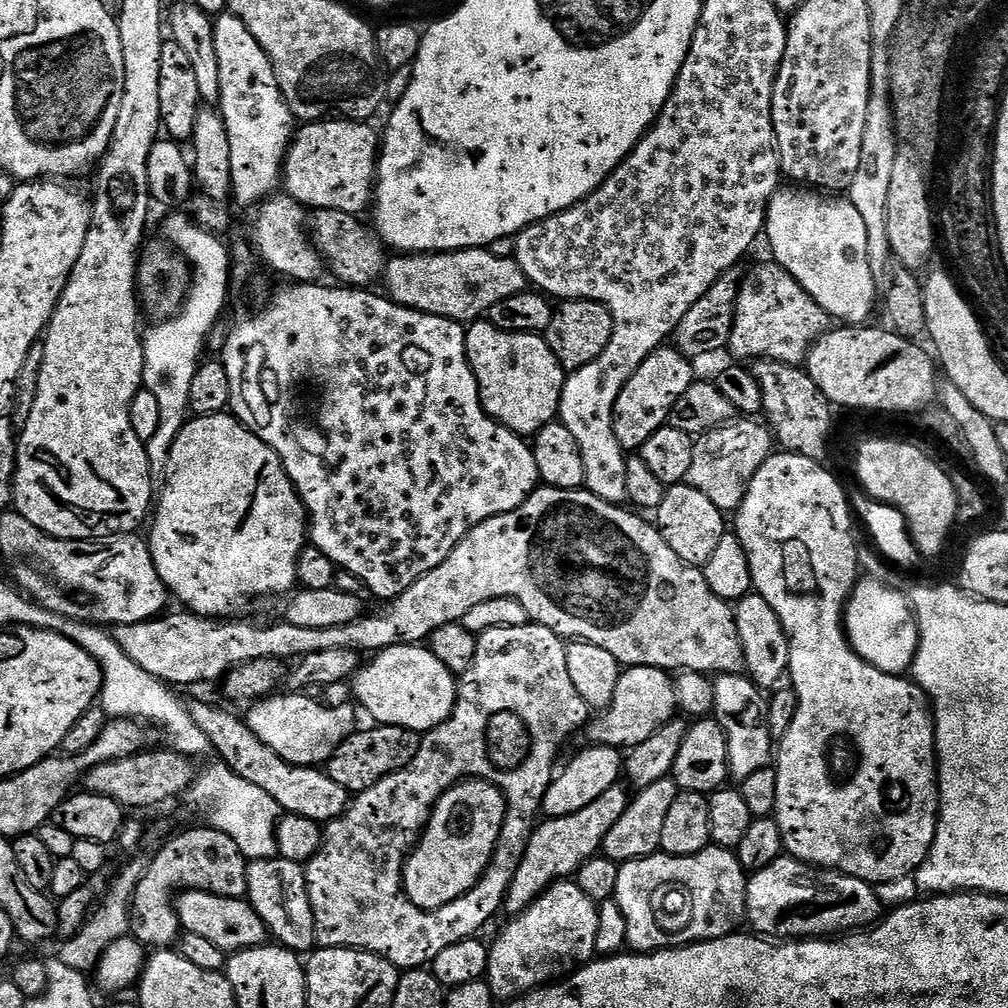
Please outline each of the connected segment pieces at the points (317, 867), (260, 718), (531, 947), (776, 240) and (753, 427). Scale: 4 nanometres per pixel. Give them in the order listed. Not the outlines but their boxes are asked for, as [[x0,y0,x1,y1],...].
[[304,622,589,970],[246,694,357,768],[486,878,599,1002],[764,186,874,326],[687,418,774,514]]

